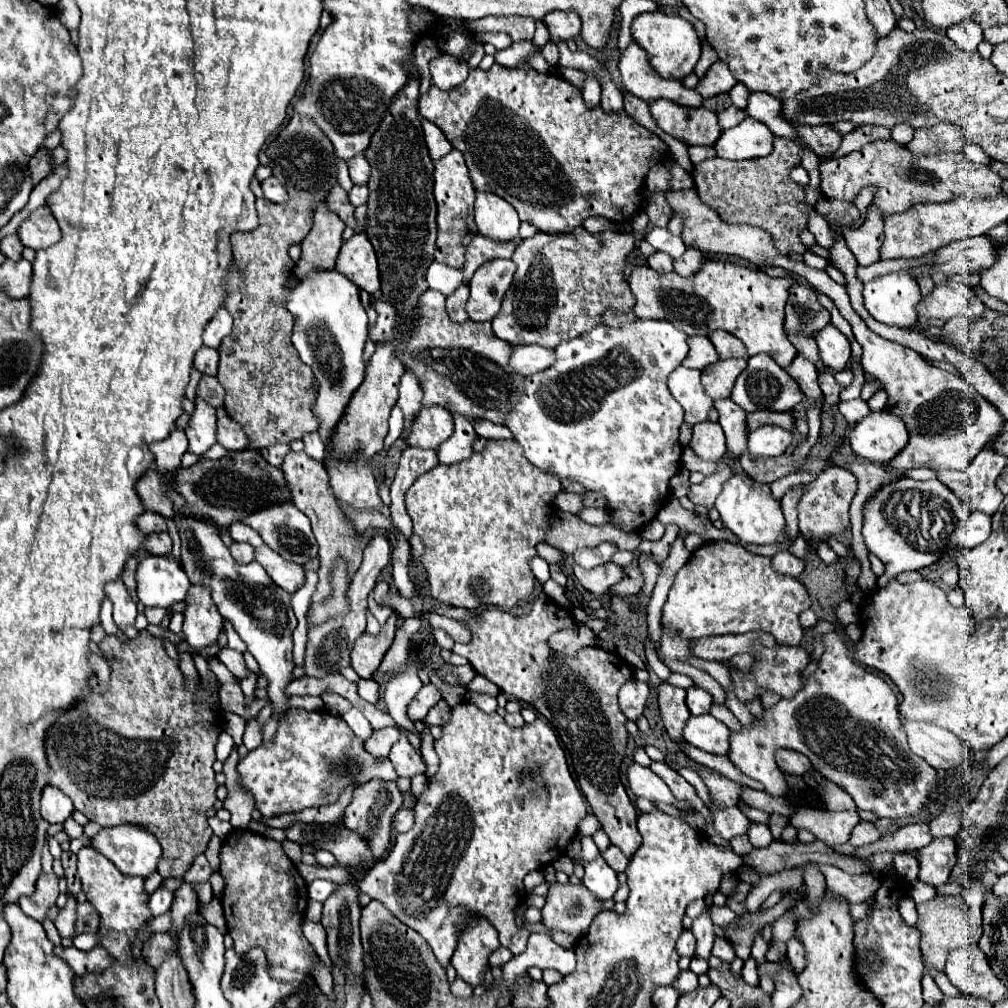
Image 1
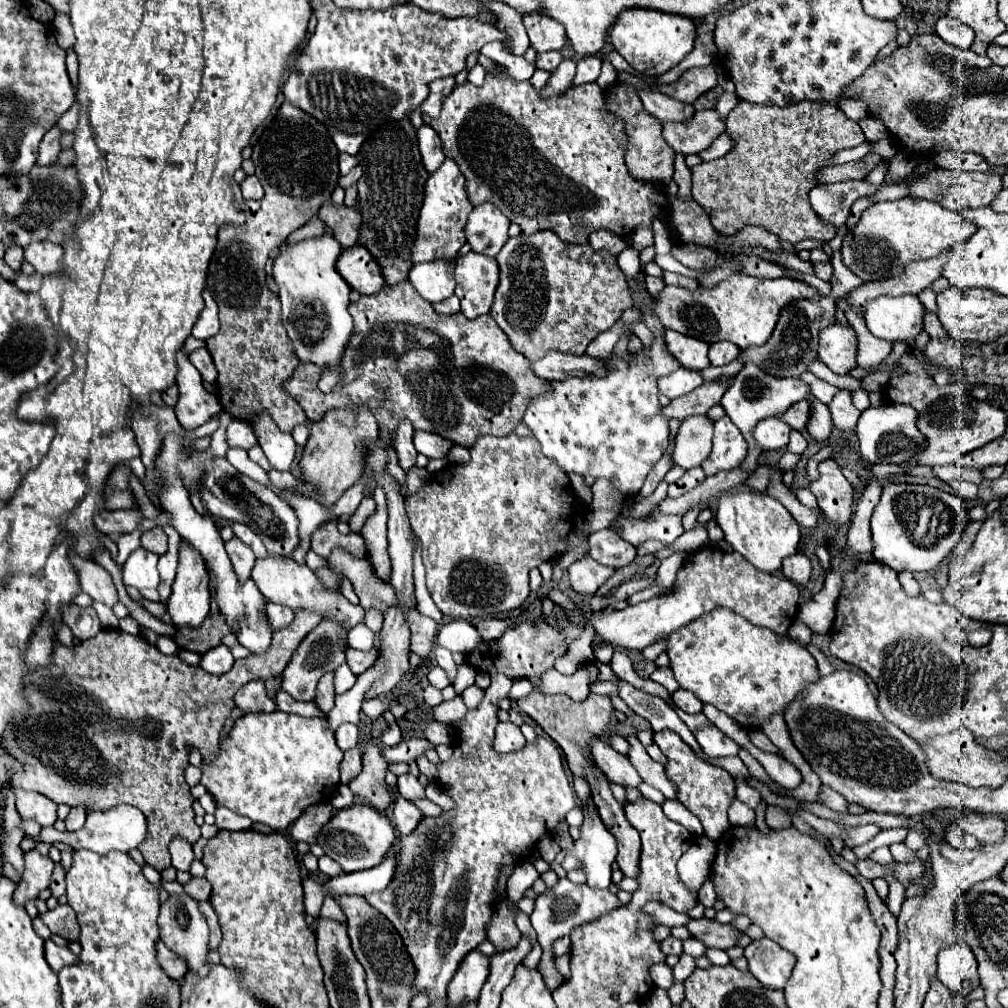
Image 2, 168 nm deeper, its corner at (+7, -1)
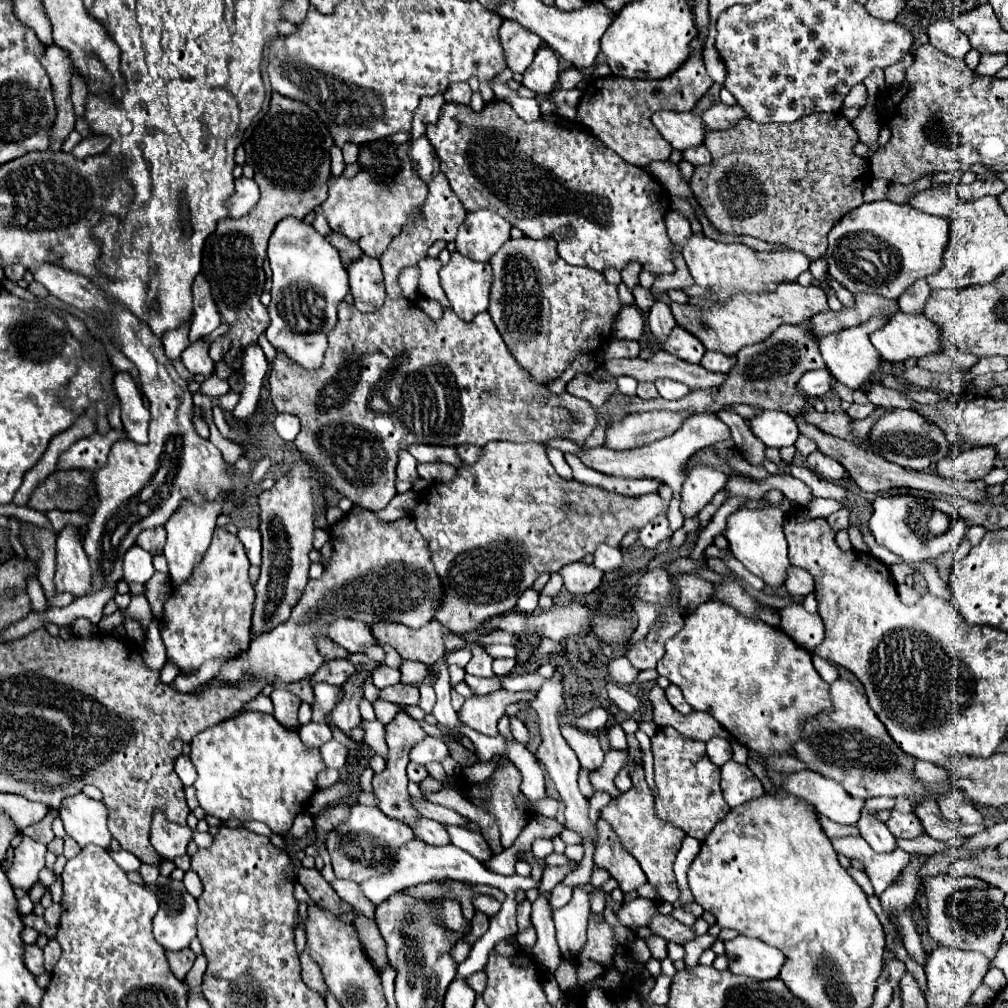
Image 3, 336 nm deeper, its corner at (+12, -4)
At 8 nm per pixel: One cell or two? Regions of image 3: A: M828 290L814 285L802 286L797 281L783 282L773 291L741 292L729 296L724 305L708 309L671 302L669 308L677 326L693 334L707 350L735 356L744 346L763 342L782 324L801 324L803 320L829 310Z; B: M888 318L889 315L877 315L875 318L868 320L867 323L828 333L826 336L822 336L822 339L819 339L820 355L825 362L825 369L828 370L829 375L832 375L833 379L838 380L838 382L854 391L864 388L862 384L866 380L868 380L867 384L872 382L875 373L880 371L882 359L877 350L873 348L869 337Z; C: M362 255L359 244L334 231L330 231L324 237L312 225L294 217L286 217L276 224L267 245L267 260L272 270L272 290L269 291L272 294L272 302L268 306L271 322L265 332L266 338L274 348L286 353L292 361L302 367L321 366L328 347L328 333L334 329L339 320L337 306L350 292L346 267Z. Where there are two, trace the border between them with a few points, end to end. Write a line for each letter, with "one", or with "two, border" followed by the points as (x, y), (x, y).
A: one
B: one
C: two, border (325, 237), (335, 247), (340, 261), (345, 267)

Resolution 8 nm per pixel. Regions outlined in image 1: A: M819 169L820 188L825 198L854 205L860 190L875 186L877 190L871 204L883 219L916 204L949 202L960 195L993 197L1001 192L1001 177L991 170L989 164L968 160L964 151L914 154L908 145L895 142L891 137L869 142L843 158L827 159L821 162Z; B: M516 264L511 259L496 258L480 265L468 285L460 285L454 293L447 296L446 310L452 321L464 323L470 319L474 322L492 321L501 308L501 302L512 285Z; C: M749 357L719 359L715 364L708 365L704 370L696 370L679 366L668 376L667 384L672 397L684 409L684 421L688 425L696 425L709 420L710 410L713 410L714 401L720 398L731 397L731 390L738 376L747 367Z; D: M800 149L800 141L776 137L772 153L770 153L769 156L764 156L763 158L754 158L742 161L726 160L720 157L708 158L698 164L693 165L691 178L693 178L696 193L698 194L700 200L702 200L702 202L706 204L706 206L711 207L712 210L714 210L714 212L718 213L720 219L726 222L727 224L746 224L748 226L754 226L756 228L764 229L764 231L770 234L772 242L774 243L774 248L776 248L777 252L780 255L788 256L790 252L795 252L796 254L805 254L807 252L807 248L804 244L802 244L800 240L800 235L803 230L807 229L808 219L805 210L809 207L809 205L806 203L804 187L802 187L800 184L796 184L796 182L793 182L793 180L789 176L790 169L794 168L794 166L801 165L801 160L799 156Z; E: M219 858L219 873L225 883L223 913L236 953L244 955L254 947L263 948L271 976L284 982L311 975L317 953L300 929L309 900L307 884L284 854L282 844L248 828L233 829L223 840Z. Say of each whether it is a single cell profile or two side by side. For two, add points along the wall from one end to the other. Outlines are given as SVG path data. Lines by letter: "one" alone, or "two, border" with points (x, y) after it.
A: one
B: two, border (466, 286), (469, 288), (464, 309), (469, 318)
C: two, border (701, 371), (701, 383), (713, 401)
D: one
E: one

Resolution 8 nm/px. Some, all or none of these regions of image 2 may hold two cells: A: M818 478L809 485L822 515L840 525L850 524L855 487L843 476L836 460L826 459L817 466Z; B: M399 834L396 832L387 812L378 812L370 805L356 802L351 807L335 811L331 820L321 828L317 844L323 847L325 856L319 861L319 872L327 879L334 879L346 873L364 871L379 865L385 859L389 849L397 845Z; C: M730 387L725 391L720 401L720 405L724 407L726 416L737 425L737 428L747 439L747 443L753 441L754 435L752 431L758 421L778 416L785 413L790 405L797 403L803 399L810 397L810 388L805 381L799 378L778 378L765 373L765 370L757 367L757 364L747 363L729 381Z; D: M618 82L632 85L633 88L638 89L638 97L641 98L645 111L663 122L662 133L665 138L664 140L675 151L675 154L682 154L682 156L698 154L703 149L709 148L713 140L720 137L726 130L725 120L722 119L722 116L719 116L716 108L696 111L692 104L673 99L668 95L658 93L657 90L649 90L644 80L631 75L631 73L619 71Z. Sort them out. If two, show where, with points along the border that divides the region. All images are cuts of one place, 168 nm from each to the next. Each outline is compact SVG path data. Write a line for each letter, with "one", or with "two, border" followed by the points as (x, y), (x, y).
A: one
B: two, border (325, 854), (332, 858), (346, 872)
C: one
D: two, border (696, 111), (686, 120), (663, 122)

